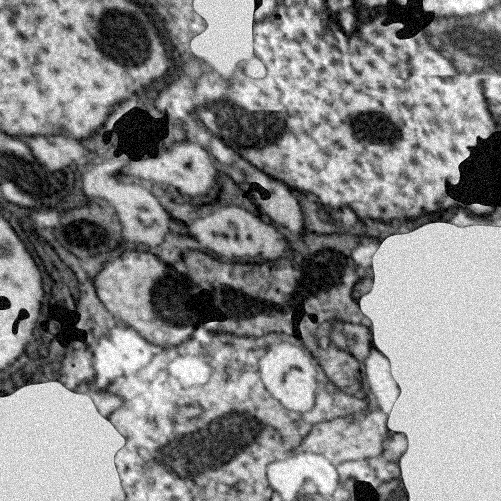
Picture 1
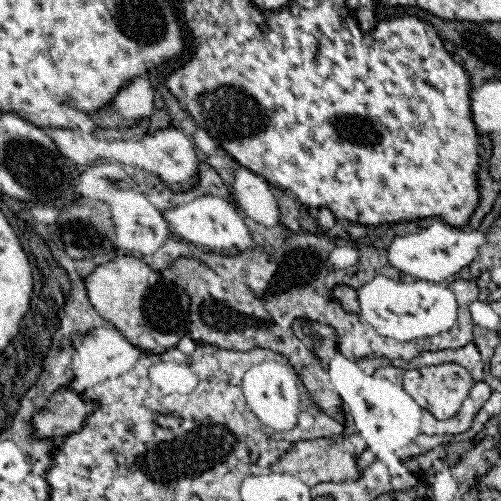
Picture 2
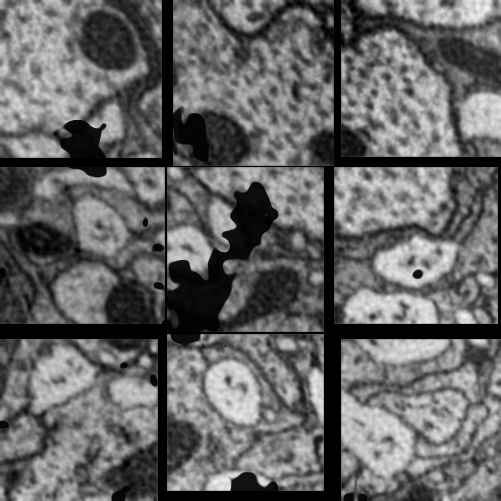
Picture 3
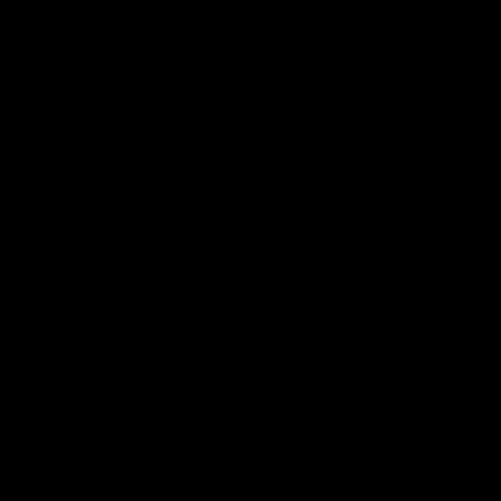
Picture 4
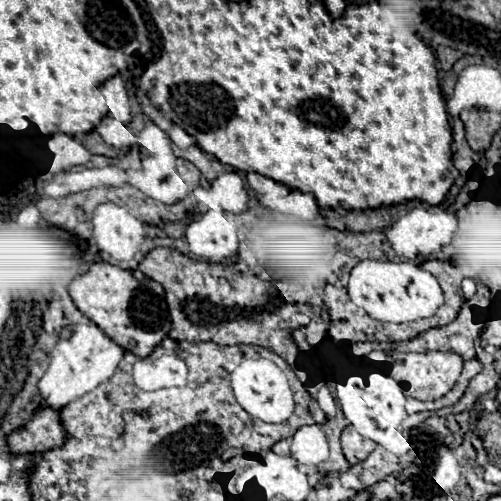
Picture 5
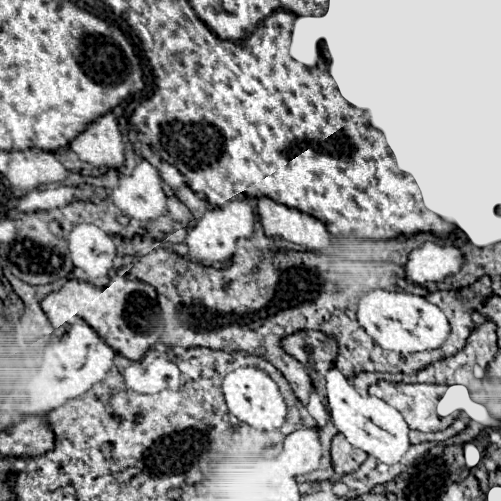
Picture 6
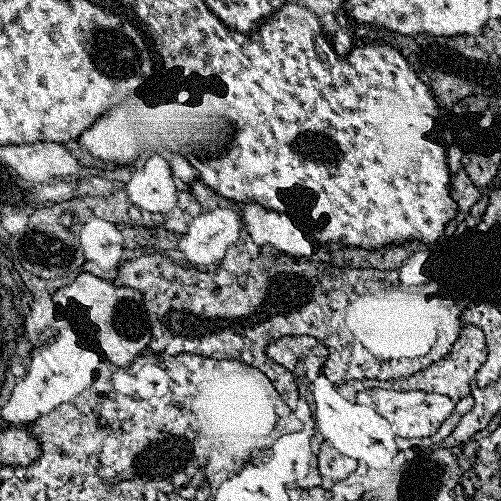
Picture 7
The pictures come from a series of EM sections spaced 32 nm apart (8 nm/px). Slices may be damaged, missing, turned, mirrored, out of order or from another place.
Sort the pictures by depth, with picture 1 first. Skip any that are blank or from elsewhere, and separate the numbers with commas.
1, 2, 3, 5, 6, 7

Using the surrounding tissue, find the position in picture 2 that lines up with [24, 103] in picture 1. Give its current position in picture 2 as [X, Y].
[36, 73]

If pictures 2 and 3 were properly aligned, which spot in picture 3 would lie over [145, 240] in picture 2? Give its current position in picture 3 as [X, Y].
[107, 242]

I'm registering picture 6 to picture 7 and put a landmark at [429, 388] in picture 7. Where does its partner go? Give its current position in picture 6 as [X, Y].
[440, 381]

